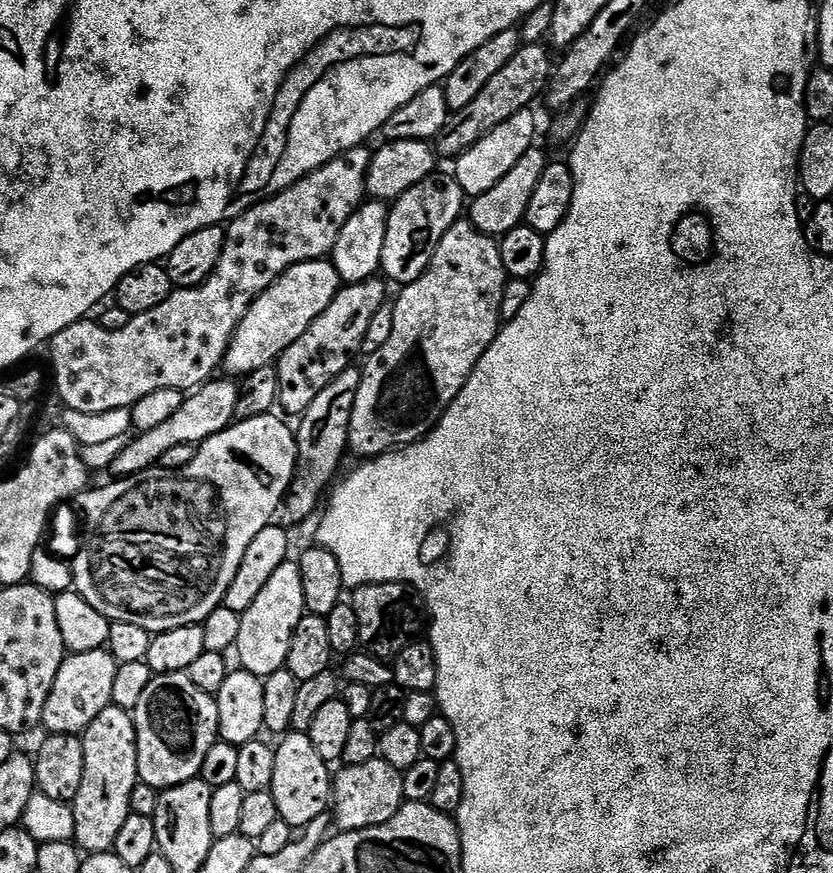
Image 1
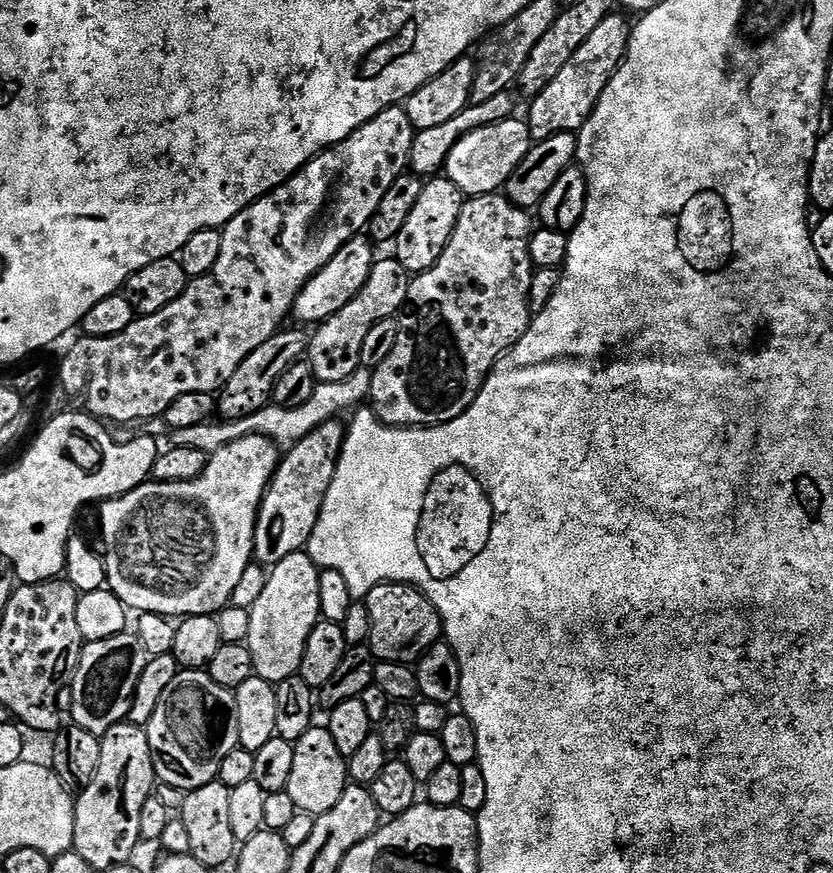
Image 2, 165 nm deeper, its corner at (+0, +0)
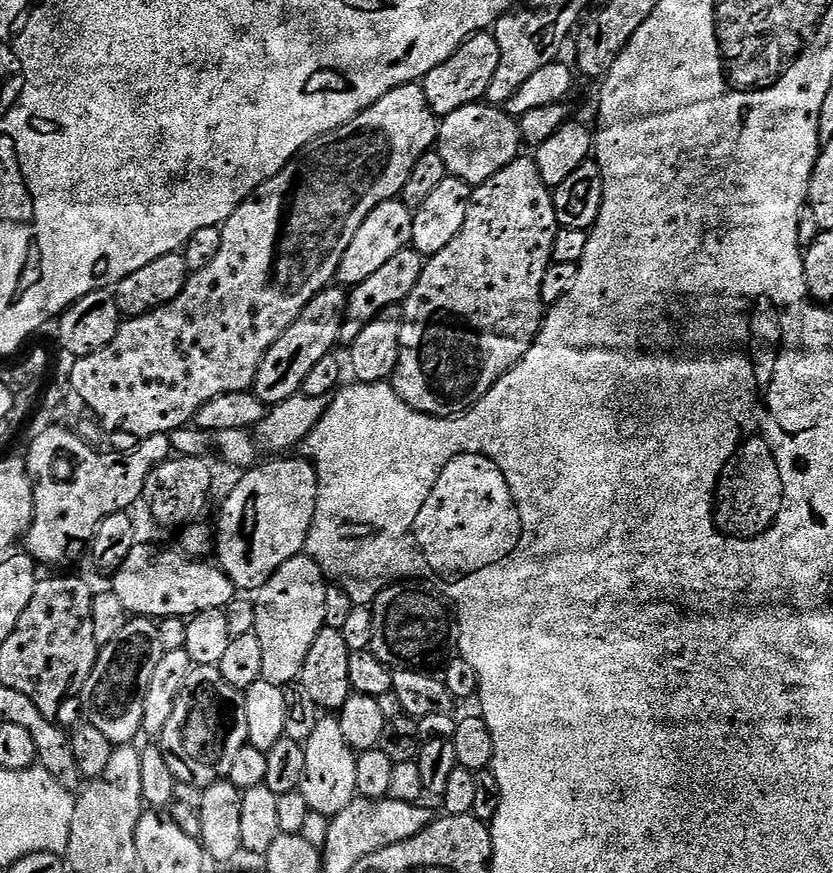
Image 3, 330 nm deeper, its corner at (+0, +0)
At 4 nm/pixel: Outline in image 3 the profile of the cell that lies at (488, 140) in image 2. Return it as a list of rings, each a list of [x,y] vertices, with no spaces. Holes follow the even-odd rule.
[[[487,102],[462,106],[454,114],[439,121],[438,150],[448,167],[448,175],[465,180],[470,185],[485,184],[498,170],[505,168],[522,152],[519,123],[503,107]]]

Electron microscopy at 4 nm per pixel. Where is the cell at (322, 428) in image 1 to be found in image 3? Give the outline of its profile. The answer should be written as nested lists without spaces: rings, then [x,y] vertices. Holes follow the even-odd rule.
[[[272,460],[269,464],[260,462],[247,469],[244,476],[232,488],[232,493],[224,500],[220,508],[220,517],[214,523],[214,556],[219,567],[236,583],[237,589],[252,588],[259,590],[268,579],[279,570],[290,558],[305,551],[318,506],[320,479],[316,466],[311,460]]]

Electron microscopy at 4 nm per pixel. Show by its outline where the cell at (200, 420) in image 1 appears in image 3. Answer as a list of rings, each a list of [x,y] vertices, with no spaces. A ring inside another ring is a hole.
[[[329,286],[320,291],[316,297],[302,310],[302,314],[289,328],[266,350],[266,358],[262,358],[262,366],[258,366],[258,374],[254,391],[266,406],[280,404],[297,395],[303,389],[310,370],[333,351],[332,347],[340,344],[340,331],[344,318],[348,315],[348,292],[340,286]]]

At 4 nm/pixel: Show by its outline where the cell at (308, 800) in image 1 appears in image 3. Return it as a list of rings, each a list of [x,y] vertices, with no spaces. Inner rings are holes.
[[[332,714],[321,715],[318,726],[314,726],[314,734],[310,734],[310,738],[303,741],[303,745],[306,750],[306,774],[304,781],[300,783],[299,791],[304,793],[311,811],[326,814],[330,818],[337,816],[358,796],[357,753],[342,734],[339,719]]]

